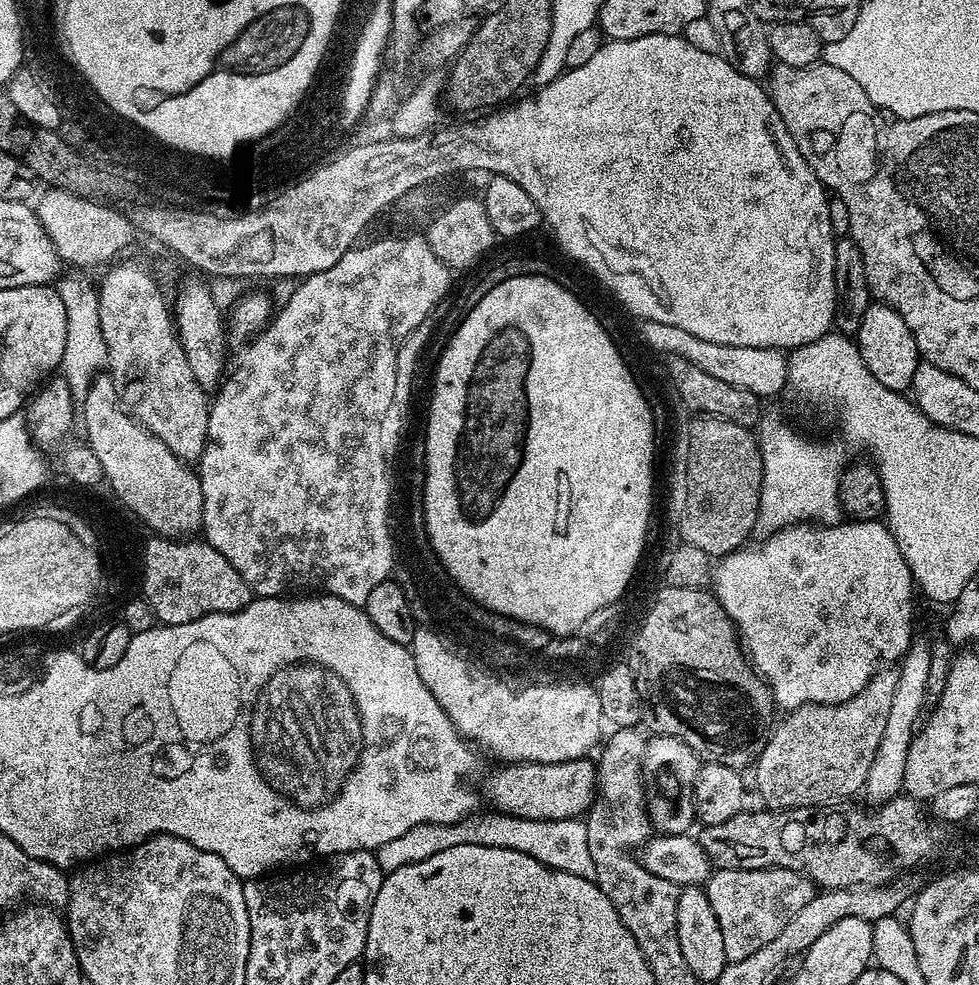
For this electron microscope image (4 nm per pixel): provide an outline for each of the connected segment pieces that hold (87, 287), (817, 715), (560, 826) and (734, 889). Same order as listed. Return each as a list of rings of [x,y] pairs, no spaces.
[[[68,270],[59,277],[55,285],[56,293],[63,298],[66,306],[66,350],[60,368],[63,379],[67,380],[74,394],[87,392],[92,381],[108,362],[106,338],[102,338],[102,326],[98,318],[100,293],[94,287],[94,280],[92,284],[88,276],[91,275],[84,270]]]
[[[885,666],[876,672],[870,682],[854,698],[841,704],[807,704],[793,708],[784,721],[773,727],[762,754],[756,759],[756,788],[768,799],[769,809],[791,809],[832,806],[835,800],[844,800],[847,796],[859,793],[863,789],[874,754],[882,739],[886,718],[889,717],[891,695],[898,685],[899,674],[892,666]]]
[[[492,810],[489,813],[486,816],[473,814],[456,824],[423,824],[414,826],[414,830],[406,830],[402,838],[394,838],[394,842],[382,849],[383,855],[388,855],[387,867],[400,868],[403,864],[413,864],[422,858],[430,858],[430,854],[450,850],[450,846],[469,844],[498,846],[498,850],[518,850],[518,854],[530,854],[530,858],[538,858],[538,862],[554,870],[578,874],[578,878],[587,880],[596,879],[594,857],[590,854],[590,841],[586,838],[586,823],[583,819],[534,822],[530,818],[508,816],[505,812]]]
[[[716,868],[706,881],[710,906],[714,906],[714,918],[722,930],[722,942],[726,946],[726,958],[737,960],[755,954],[766,942],[770,942],[786,927],[786,922],[810,902],[818,891],[817,885],[802,872],[789,868]]]

